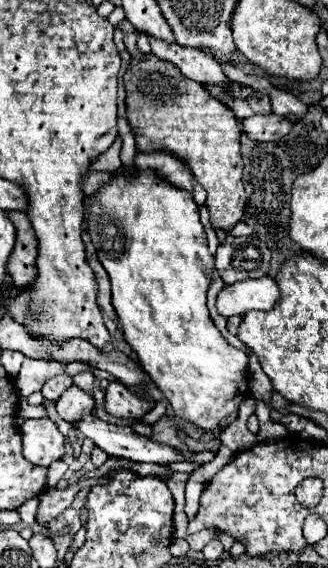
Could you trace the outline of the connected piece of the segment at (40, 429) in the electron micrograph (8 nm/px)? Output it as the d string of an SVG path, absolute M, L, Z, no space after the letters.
M48 417L26 419L20 427L20 433L22 453L30 463L50 467L54 461L64 457L64 435Z

